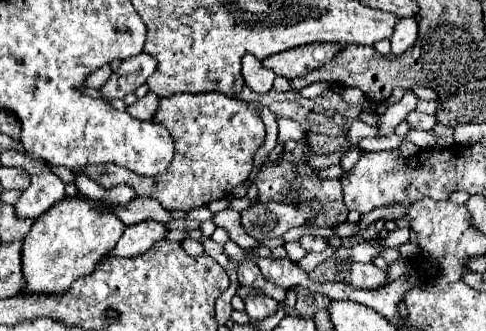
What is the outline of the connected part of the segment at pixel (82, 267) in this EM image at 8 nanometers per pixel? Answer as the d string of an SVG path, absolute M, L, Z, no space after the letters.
M64 197L60 203L54 203L46 213L42 213L38 219L34 219L32 229L24 239L22 275L24 275L26 285L22 289L22 295L56 295L56 297L64 295L76 279L82 279L96 269L96 265L118 243L122 233L124 233L124 223L114 213L110 213L108 209L102 209L102 205L94 203L92 199Z

